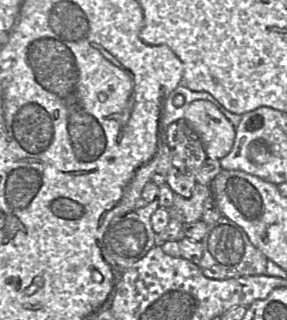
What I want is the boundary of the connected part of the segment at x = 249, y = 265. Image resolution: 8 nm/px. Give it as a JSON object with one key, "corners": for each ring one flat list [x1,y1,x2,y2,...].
{"corners":[[224,216,215,223,208,225,201,243,203,256,199,262,199,267,206,277,230,279,266,273,268,258,252,244,240,226]]}

